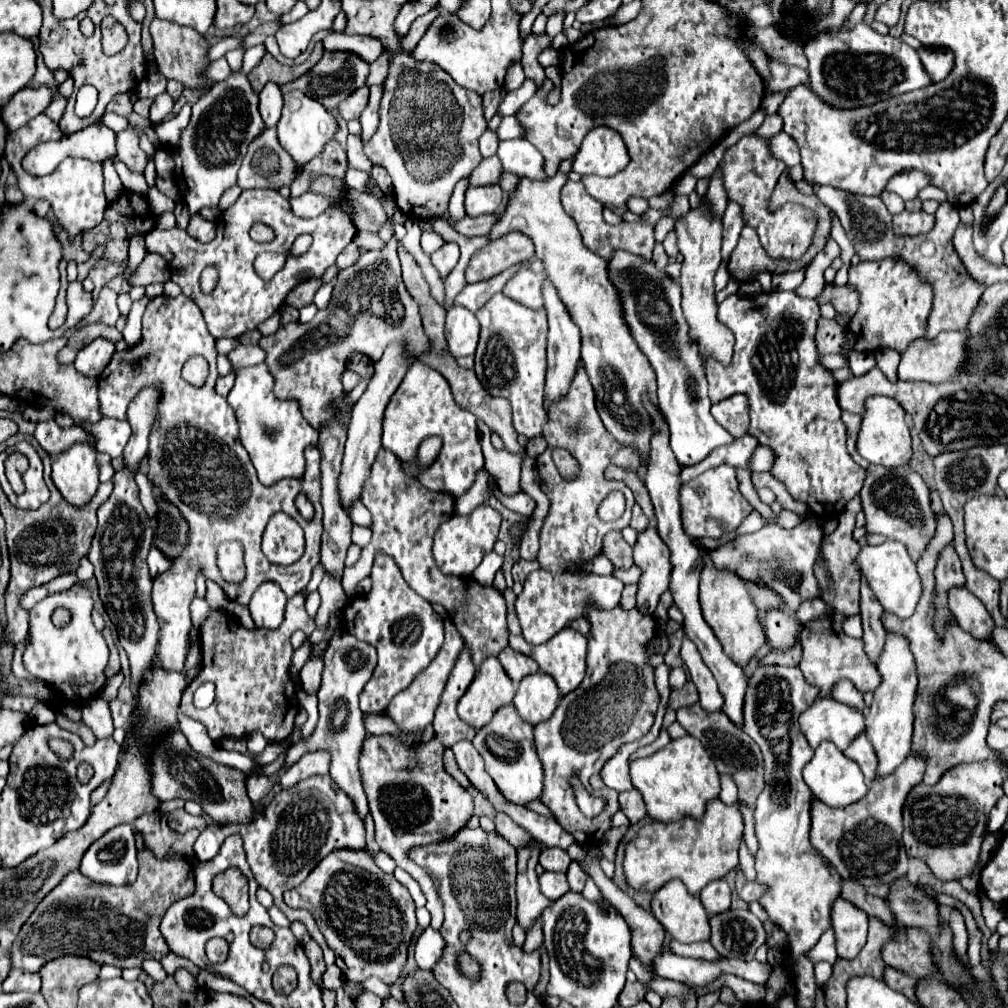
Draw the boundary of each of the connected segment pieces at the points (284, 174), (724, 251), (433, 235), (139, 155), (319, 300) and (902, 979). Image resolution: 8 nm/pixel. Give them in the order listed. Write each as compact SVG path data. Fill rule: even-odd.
M267 128L255 144L251 144L241 170L239 170L239 182L237 186L241 190L249 188L271 188L279 190L279 186L289 186L295 178L297 166L283 152L283 146L279 144L275 136L275 128Z
M731 204L727 206L725 214L723 214L723 239L721 246L721 255L724 260L728 260L735 248L735 240L739 238L739 232L743 228L743 220L739 216L739 206L737 204Z
M423 232L423 236L421 236L421 248L423 248L427 254L435 252L435 250L441 248L443 244L445 244L445 240L443 240L437 232Z
M117 132L117 158L133 172L139 172L143 174L147 162L149 162L149 154L143 152L139 148L139 140L133 132Z
M323 284L317 294L315 294L315 306L317 308L327 308L329 304L329 298L331 298L331 290L333 290L333 284Z
M885 968L885 978L883 980L885 980L885 984L889 988L905 994L909 1000L913 1000L915 1004L919 1004L919 1000L915 996L915 986L917 984L915 984L915 978L913 976L907 976L907 974L903 974L899 970L893 970L893 968Z

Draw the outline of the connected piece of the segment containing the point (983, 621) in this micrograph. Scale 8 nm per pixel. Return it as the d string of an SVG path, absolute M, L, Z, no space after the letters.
M951 588L949 604L961 630L969 632L977 640L991 640L995 624L975 594L967 588Z

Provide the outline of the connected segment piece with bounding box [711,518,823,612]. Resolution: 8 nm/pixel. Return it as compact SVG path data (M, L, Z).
M805 518L793 530L785 530L777 524L765 524L759 532L739 536L731 544L723 544L711 552L717 568L731 568L743 580L761 580L775 588L783 596L789 610L797 610L805 600L819 598L821 586L815 576L815 564L821 558L821 528L815 520Z

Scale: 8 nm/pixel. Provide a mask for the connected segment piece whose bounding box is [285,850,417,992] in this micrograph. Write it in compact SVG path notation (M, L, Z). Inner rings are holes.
M335 850L329 856L325 856L311 874L293 890L285 892L285 904L291 908L305 908L313 914L321 934L325 936L329 948L335 952L337 960L343 964L345 980L353 982L359 992L365 992L363 982L371 976L381 978L383 982L401 982L407 964L407 950L413 944L415 930L417 930L417 918L415 918L415 904L407 892L407 888L395 880L393 874L385 874L377 868L377 864L367 858L363 852L353 850ZM383 934L389 934L389 944L361 944L367 942L365 938L379 938Z

